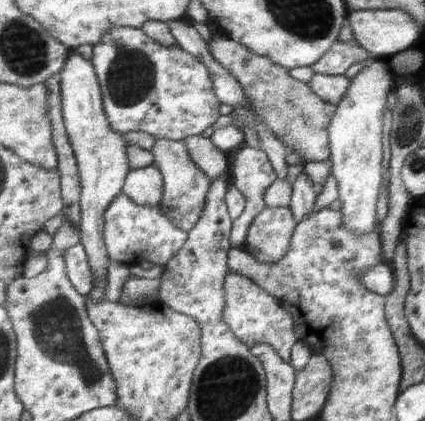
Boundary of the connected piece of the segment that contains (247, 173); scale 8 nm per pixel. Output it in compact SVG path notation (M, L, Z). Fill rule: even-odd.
M242 147L239 149L237 157L234 158L234 162L230 165L229 172L233 174L233 184L245 196L246 200L243 212L239 214L239 218L235 218L231 223L229 243L231 244L231 249L237 249L245 243L247 232L249 232L255 216L259 216L267 207L265 201L263 201L263 192L276 179L276 174L266 152L259 147Z

